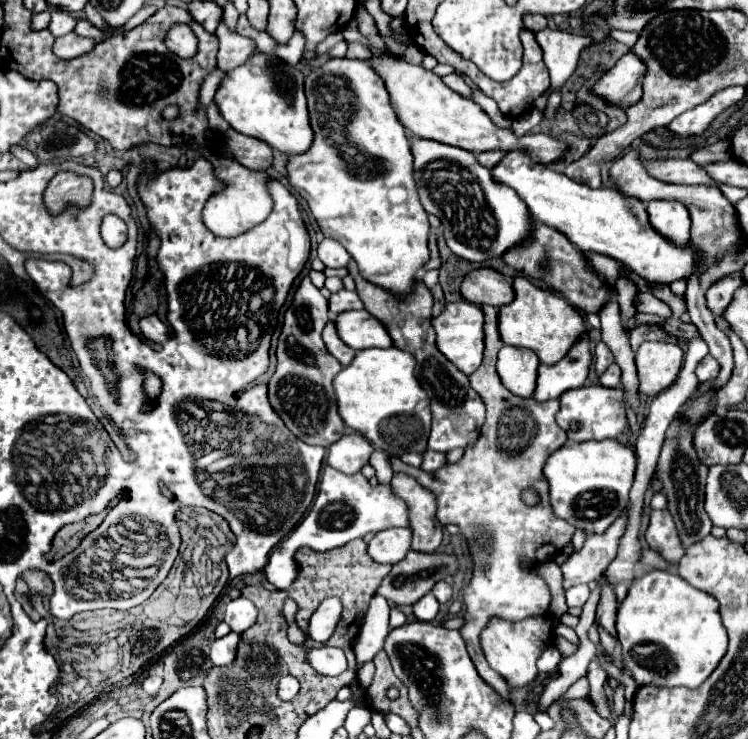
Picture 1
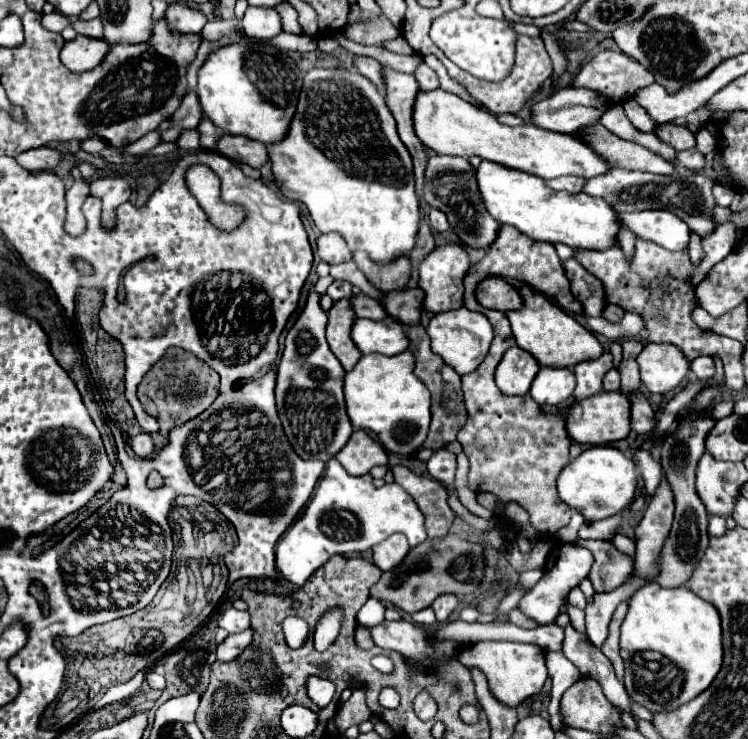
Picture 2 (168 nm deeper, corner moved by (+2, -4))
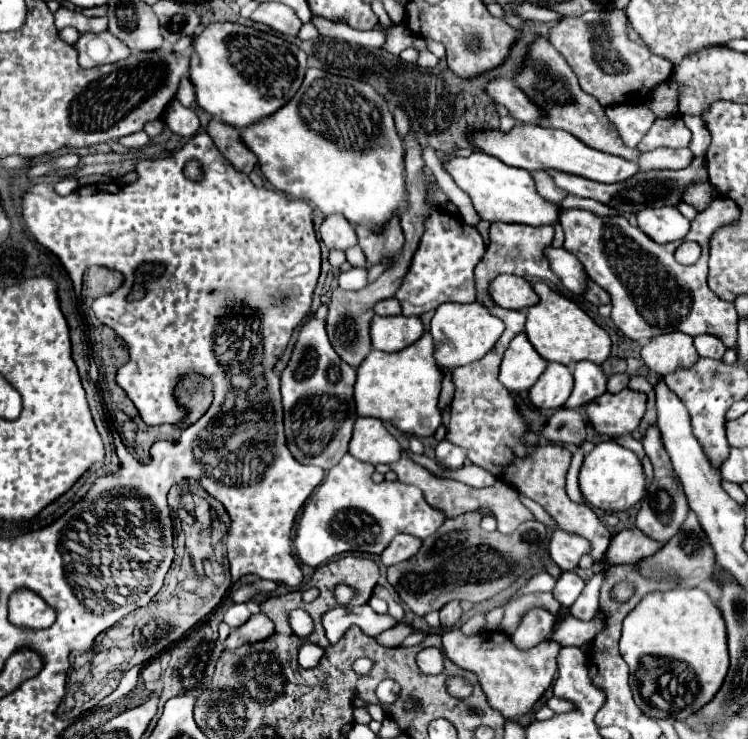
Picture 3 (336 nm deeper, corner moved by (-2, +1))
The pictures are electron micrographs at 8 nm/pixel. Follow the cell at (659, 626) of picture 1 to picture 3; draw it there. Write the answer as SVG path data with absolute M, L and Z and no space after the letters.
M696 587L648 593L622 623L620 655L630 669L638 709L654 719L686 721L714 699L728 673L722 613L708 593Z

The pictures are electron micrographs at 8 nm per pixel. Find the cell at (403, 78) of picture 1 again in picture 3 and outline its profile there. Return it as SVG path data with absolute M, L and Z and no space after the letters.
M516 123L510 133L502 131L478 131L472 133L472 143L478 147L478 151L484 151L488 155L498 157L502 163L512 165L512 167L522 167L528 171L534 169L562 169L566 173L574 173L598 183L620 183L630 177L634 177L640 167L638 163L626 161L616 155L608 155L596 149L590 149L582 141L578 141L574 135L558 129L544 129L538 125L524 125Z

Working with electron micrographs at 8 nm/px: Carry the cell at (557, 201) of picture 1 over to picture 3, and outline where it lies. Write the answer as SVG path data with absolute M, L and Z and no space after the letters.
M474 151L470 157L452 157L442 163L442 167L450 173L456 185L472 199L474 209L480 213L484 221L504 221L504 223L524 223L524 225L556 225L560 211L558 205L548 203L538 197L534 189L534 181L526 169L510 167L498 161L492 155L482 151Z

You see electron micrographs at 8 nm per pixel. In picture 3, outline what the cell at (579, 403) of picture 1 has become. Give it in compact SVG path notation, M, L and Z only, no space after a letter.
M624 389L620 393L604 393L586 405L592 427L598 433L618 437L632 433L646 413L646 393Z

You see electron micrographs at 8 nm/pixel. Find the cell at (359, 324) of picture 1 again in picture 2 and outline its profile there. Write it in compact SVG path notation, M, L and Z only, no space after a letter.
M356 318L352 324L352 340L362 354L380 352L386 356L394 356L408 348L406 334L402 334L402 326L398 326L394 318Z

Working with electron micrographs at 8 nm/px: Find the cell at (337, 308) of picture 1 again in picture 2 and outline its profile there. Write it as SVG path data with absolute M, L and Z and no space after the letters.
M360 292L356 296L350 298L350 306L354 310L356 316L362 316L362 318L372 318L372 320L378 320L378 318L384 318L386 314L382 314L382 306L378 306L378 300L374 300L372 296Z

